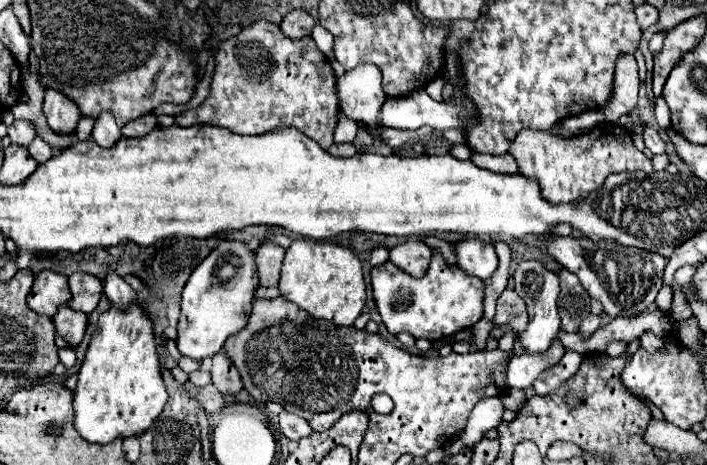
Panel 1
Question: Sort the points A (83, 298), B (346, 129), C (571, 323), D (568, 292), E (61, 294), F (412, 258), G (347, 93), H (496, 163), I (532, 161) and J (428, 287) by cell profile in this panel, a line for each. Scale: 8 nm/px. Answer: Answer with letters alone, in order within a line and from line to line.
A
B
C D
E
F
G
H
I
J

